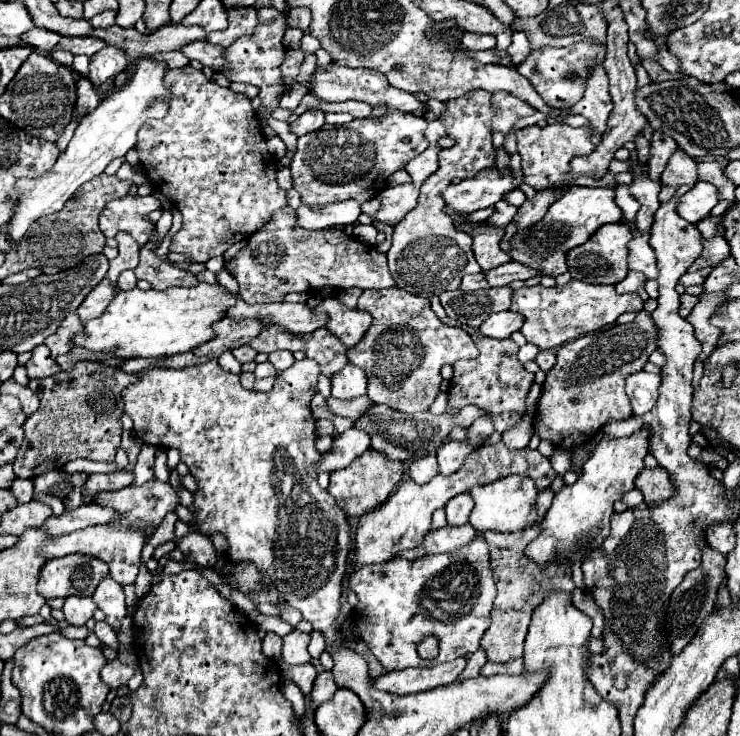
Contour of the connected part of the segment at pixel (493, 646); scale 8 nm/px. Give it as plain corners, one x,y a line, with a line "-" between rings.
534,524
518,532
508,532
508,534
484,532
484,538
490,550
490,568
492,568
496,588
498,588
498,596
492,608
492,624
480,642
490,662
508,662
512,658
522,656
524,638
526,638
532,610
544,600
548,590
572,592
576,588
572,582
570,560
558,560
558,564
546,564
546,568
538,568
536,564
530,564
526,556
522,556
522,548
526,548
526,544
530,544
530,540
538,536
538,532
542,532
540,524

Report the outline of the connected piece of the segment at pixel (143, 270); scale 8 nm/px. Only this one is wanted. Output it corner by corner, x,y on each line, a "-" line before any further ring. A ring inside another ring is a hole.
150,240
144,248
140,248
140,264
138,264
138,268
134,268
136,278
150,282
154,290
198,284
194,274
160,260
156,256
156,252
152,252
152,246
154,246
154,240

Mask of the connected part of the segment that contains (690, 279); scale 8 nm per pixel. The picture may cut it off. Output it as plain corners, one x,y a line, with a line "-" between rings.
704,268
704,270
698,270
698,272
688,272
680,278
680,284
682,286
692,286
692,284
704,284
704,280
708,278
710,274
710,268

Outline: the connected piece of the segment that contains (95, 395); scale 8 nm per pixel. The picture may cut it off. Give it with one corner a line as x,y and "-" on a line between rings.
76,362
70,370
58,372
42,380
30,380
30,388
40,394
40,408
24,424
24,442
14,460
18,478
34,478
36,468
60,470
66,462
76,458
114,462
120,448
120,416
124,414
122,388
138,382
136,374
108,368
98,362

